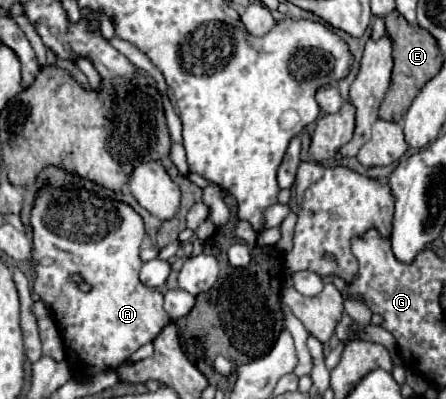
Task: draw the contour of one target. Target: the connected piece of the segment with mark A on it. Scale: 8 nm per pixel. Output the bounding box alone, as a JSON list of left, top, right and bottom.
[29,185,171,381]

